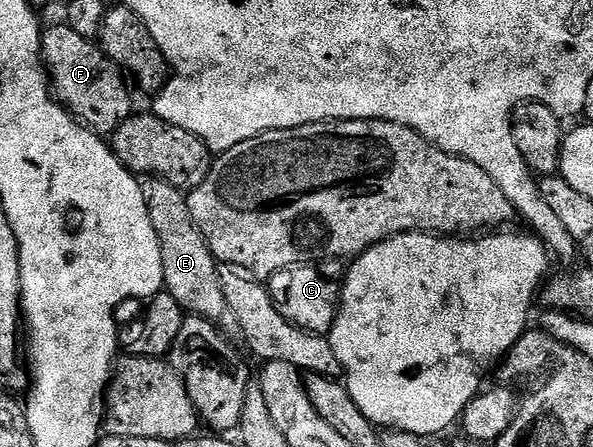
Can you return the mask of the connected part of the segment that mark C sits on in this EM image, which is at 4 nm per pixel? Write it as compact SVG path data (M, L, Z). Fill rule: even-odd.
M337 259L281 269L268 278L269 297L275 303L279 315L283 315L283 319L295 327L308 333L328 335L337 318L337 306L341 304L341 286L346 272L346 266Z

